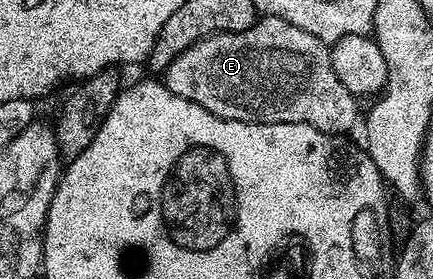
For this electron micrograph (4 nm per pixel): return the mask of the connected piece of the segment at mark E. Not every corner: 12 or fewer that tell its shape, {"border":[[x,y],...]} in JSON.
{"border":[[261,16],[200,38],[163,81],[220,118],[345,136],[330,47]]}

